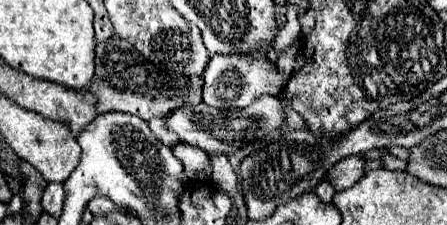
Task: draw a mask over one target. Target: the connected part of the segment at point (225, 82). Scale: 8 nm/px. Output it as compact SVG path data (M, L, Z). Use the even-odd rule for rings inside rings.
M222 57L210 59L204 71L204 103L216 109L242 109L254 103L260 95L276 95L286 85L284 75L264 57Z

